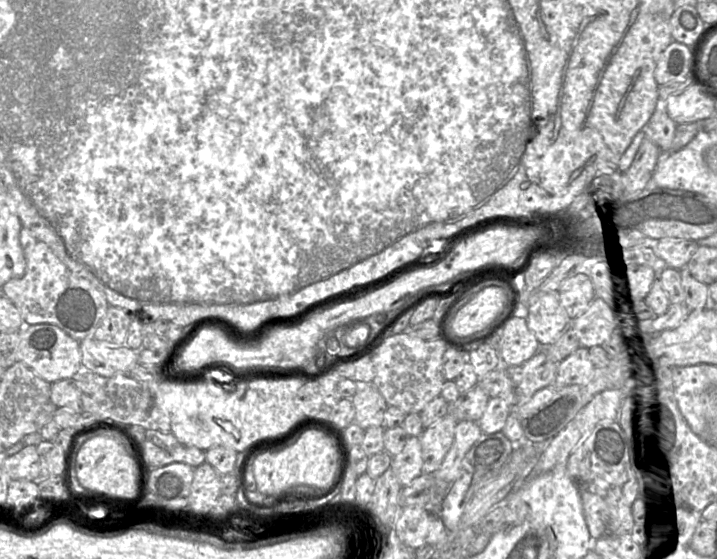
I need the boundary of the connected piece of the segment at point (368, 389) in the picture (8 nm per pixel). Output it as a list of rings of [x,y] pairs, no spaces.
[[[359,383],[359,388],[351,399],[355,408],[355,422],[360,427],[367,429],[383,425],[389,405],[373,383]]]

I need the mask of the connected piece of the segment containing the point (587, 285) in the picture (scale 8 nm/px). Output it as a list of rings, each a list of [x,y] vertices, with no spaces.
[[[585,274],[570,276],[562,281],[558,296],[568,318],[576,319],[593,301],[593,284]]]

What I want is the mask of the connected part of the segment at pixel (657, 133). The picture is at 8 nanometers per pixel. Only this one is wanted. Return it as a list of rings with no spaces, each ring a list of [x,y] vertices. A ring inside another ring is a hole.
[[[658,95],[656,110],[642,130],[645,137],[653,141],[662,152],[669,152],[673,150],[676,128],[677,124],[666,112],[666,100],[660,99]]]

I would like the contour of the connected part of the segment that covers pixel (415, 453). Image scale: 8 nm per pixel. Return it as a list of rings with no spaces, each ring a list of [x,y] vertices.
[[[410,436],[400,453],[392,457],[391,468],[401,486],[422,474],[422,446],[419,437]]]

